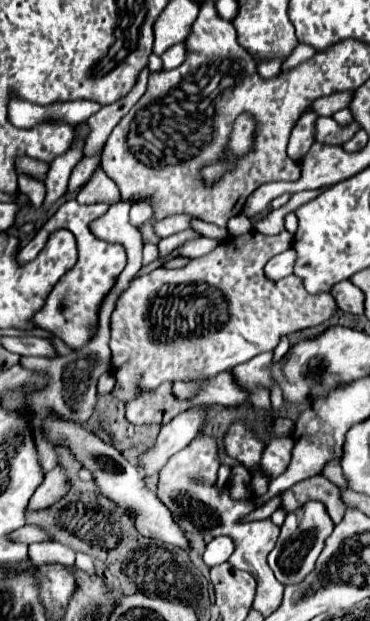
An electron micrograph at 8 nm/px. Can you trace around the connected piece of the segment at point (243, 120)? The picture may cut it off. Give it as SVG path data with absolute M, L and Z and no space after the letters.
M241 114L235 122L235 130L231 134L231 142L229 142L229 150L231 150L231 156L241 156L241 154L247 154L249 152L249 146L251 146L251 136L255 132L255 122L249 114Z

